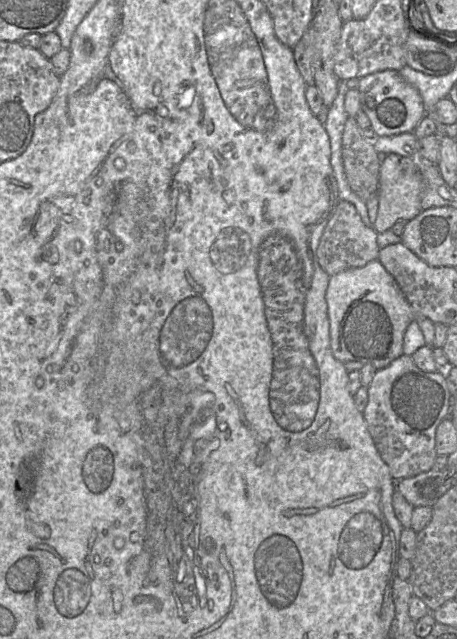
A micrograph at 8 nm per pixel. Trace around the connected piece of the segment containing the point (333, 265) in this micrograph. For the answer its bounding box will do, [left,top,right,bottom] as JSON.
[317,200,379,277]

